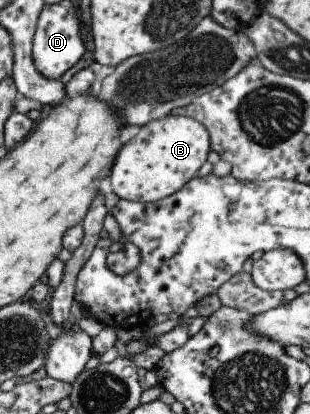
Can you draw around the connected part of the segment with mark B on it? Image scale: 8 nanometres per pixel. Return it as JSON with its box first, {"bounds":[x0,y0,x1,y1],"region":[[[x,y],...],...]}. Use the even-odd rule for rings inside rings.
{"bounds":[109,113,211,202],"region":[[[172,113],[151,121],[119,151],[109,175],[111,189],[122,200],[159,202],[194,179],[211,150],[211,134],[200,120]]]}

